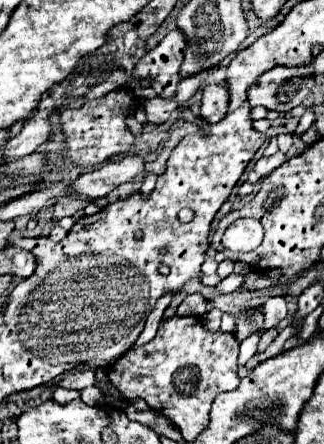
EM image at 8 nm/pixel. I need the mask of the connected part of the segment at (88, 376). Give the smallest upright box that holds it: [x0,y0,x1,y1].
[59,369,99,391]

